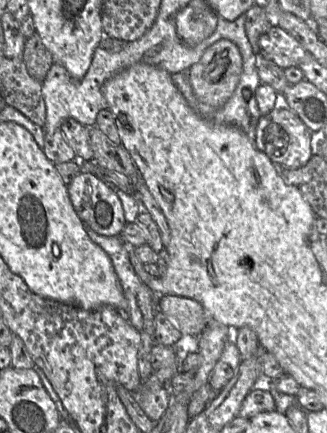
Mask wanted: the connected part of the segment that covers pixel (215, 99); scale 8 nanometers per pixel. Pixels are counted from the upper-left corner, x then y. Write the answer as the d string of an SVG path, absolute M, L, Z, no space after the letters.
M221 39L209 46L187 75L197 100L213 109L221 108L234 93L242 73L243 61L239 48L232 41Z

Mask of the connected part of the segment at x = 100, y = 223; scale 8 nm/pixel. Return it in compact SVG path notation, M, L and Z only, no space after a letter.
M80 171L67 185L79 218L103 236L118 236L126 224L120 198L111 186L95 174Z

